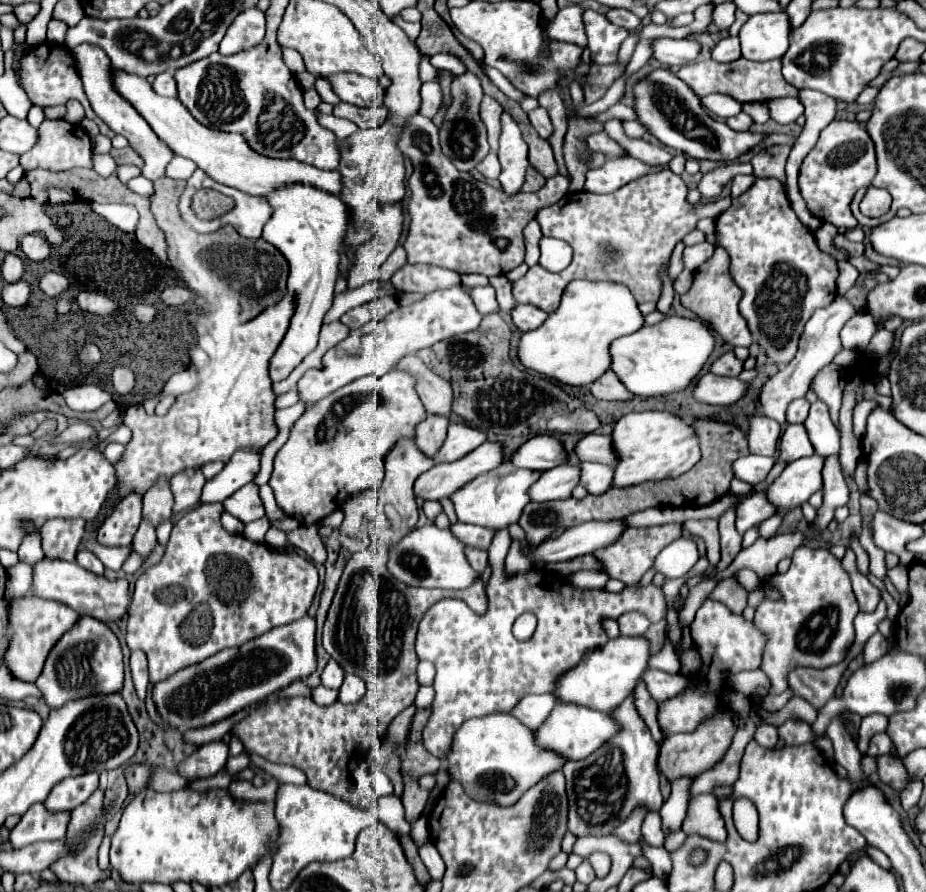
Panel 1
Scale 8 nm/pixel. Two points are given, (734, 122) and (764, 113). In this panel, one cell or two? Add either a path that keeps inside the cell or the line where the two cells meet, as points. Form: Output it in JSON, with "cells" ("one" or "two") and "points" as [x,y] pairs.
{"cells":"two","points":[[742,111],[746,112],[748,116],[751,116],[752,120],[755,123]]}

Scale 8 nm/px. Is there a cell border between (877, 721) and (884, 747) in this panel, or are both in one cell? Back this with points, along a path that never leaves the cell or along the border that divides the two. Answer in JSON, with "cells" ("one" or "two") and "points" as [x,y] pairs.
{"cells":"two","points":[[867,755],[871,737],[874,734],[885,732]]}

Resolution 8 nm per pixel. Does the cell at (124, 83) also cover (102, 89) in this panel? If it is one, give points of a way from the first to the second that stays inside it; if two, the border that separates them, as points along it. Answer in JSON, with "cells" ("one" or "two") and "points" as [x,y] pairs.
{"cells":"two","points":[[113,67],[111,79],[116,92],[132,104],[138,111],[138,114],[144,117],[150,128],[158,135],[158,138],[171,148]]}

